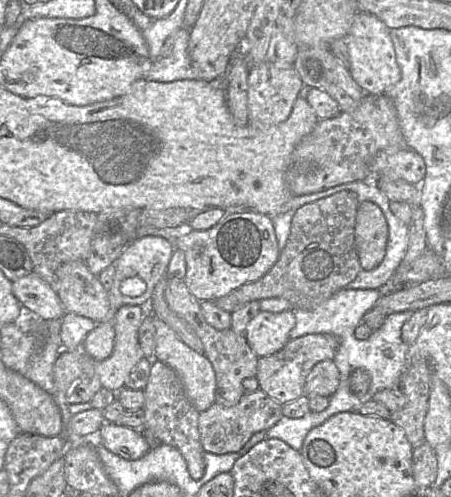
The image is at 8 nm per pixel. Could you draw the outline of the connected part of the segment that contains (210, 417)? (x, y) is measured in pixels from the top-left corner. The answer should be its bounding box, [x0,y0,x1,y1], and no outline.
[198,389,283,454]

